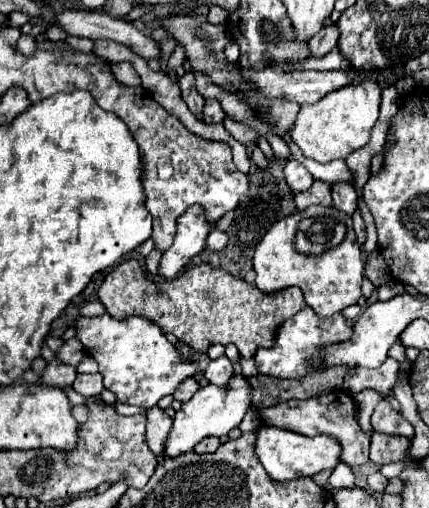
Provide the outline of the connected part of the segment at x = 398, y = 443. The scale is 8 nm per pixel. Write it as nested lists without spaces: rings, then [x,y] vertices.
[[[374,432],[370,436],[370,460],[376,466],[388,464],[388,462],[400,462],[406,456],[408,446],[410,446],[410,440],[404,436]]]

